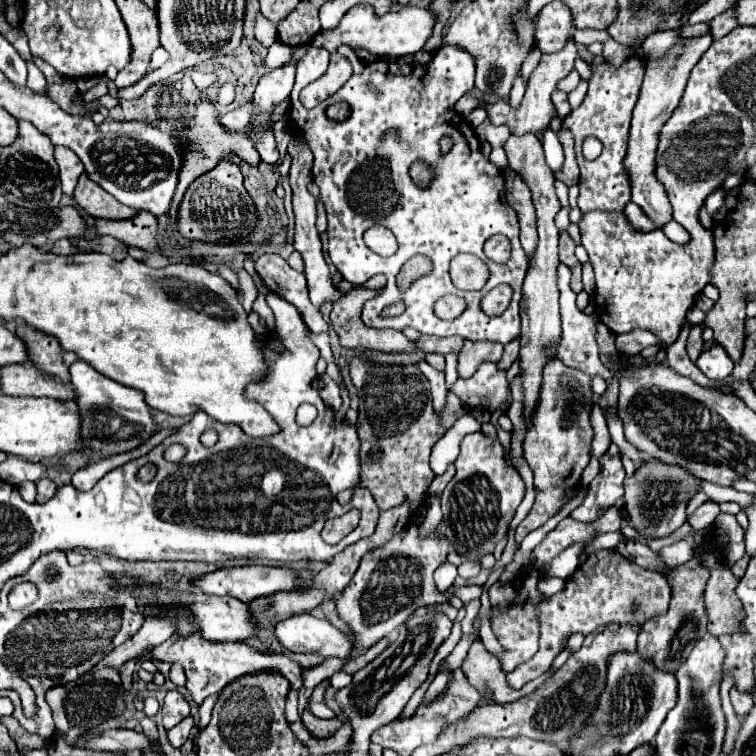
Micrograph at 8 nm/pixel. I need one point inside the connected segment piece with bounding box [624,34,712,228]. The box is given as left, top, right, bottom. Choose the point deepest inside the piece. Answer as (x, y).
(665, 80)

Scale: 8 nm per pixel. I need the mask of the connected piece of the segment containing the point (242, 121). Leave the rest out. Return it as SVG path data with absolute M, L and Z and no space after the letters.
M246 102L246 106L240 106L238 110L232 110L232 112L226 112L224 116L220 116L220 122L228 128L228 130L238 130L242 132L248 124L250 124L250 118L254 114L254 102Z

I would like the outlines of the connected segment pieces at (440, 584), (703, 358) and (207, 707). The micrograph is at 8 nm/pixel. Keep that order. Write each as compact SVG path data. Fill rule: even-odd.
M442 564L442 566L434 572L436 590L438 590L440 594L444 594L444 592L452 586L452 582L454 582L454 578L457 576L458 570L456 566L452 566L452 564Z
M714 344L708 352L702 352L700 358L696 360L696 366L712 380L724 380L732 374L734 362L730 360L730 356L726 354L726 350L722 350L722 346Z
M221 692L213 694L204 700L202 706L200 707L200 721L198 721L198 723L196 724L198 731L204 729L208 725L213 707L220 694Z

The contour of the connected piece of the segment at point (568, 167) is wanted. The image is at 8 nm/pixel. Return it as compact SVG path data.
M562 128L562 132L560 132L558 138L560 138L562 146L564 146L564 156L566 156L566 160L564 160L564 170L562 170L562 172L555 172L554 176L556 180L560 180L570 187L572 184L577 184L580 177L580 168L574 149L574 140L572 140L572 134L566 132L564 128Z

